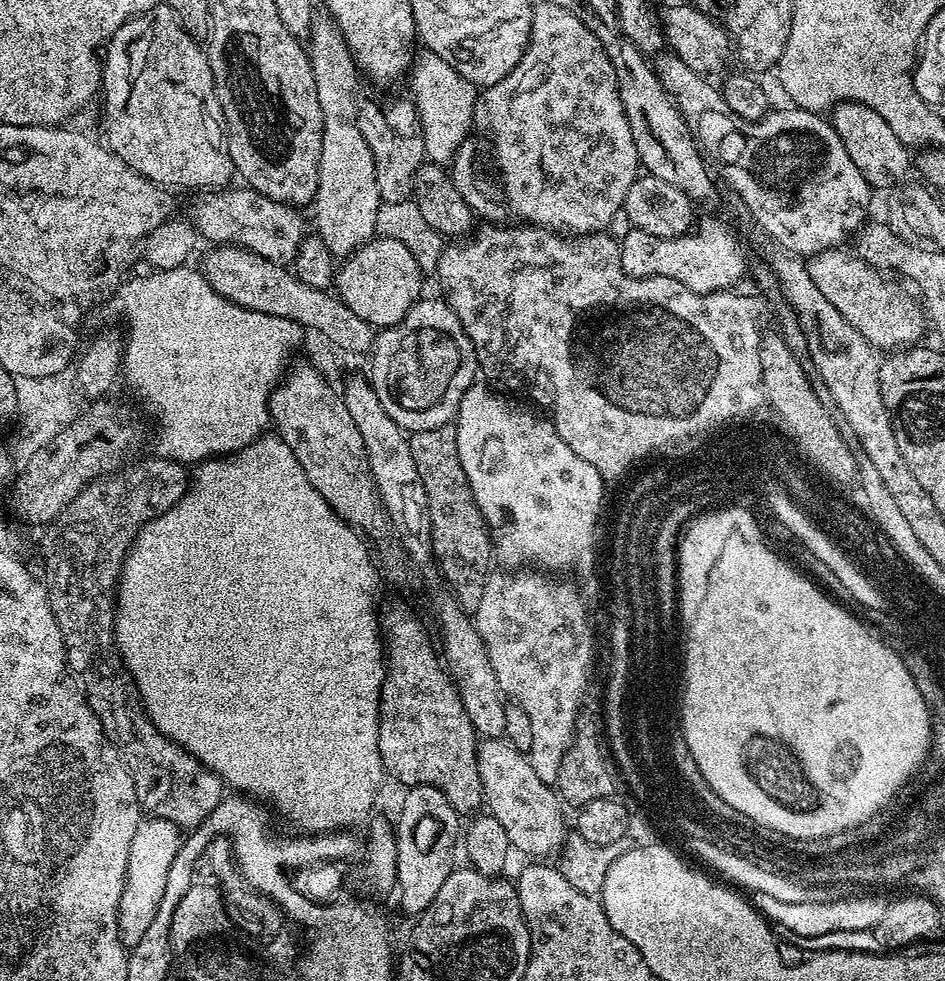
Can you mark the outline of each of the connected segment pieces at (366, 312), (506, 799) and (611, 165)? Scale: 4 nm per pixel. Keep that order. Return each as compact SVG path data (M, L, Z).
M380 236L357 248L339 265L334 288L340 301L350 306L358 318L370 322L373 329L383 330L400 321L421 299L420 280L422 273L414 254L402 242Z
M481 739L476 746L478 774L482 776L484 804L498 822L502 822L512 848L533 852L533 857L544 858L547 852L555 853L566 837L564 812L557 793L534 774L531 760L521 749L507 739Z
M555 2L540 5L537 3L532 9L532 33L524 56L514 66L512 72L506 74L500 82L485 87L479 93L474 131L457 150L454 163L450 168L450 175L458 194L462 194L462 198L472 207L477 217L485 216L485 221L520 221L525 224L539 224L545 228L559 230L564 234L599 232L607 229L614 214L623 209L626 194L637 178L638 169L641 167L640 160L630 132L630 124L627 121L627 112L622 104L622 98L619 97L615 72L598 38L595 37L593 29L588 24L584 25L576 16L579 15L573 9L563 8Z

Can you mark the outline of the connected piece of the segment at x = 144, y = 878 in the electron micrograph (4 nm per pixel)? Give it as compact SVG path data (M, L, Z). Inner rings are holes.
M152 814L150 818L141 819L134 841L130 846L130 858L127 859L122 898L119 900L119 932L120 940L125 947L133 948L145 936L153 921L154 914L165 896L166 878L169 877L170 866L177 856L177 850L183 844L183 833L177 824L164 817Z

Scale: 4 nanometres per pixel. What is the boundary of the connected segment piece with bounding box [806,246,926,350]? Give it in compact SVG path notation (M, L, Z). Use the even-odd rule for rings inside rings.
M840 246L826 248L807 257L810 278L814 286L826 294L826 302L830 302L830 306L834 306L873 349L900 350L923 341L920 339L924 336L924 324L926 328L926 312L921 301L915 295L912 297L902 285L895 284L890 277L883 276L888 274L877 265L868 264L860 256L844 250Z

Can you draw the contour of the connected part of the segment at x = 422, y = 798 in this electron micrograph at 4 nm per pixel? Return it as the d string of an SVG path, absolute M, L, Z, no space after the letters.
M414 784L405 792L408 793L405 794L404 801L400 804L400 817L396 820L396 828L394 824L396 850L394 879L396 879L397 886L400 887L401 910L409 918L415 918L428 909L430 902L434 902L434 894L438 894L438 890L442 890L442 882L446 882L448 875L454 871L452 859L455 858L456 852L458 856L458 837L462 832L462 820L454 810L454 806L450 806L450 802L446 802L446 794L442 794L442 790L438 790L430 784Z

